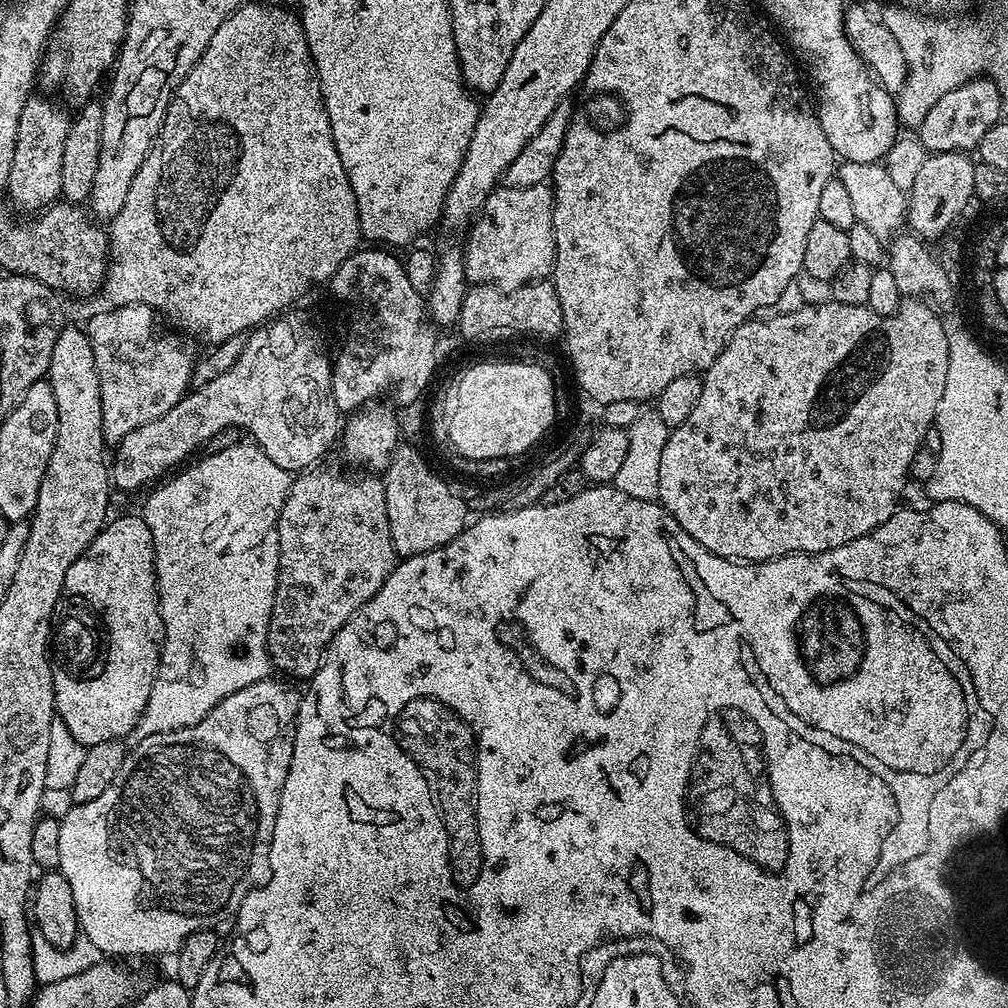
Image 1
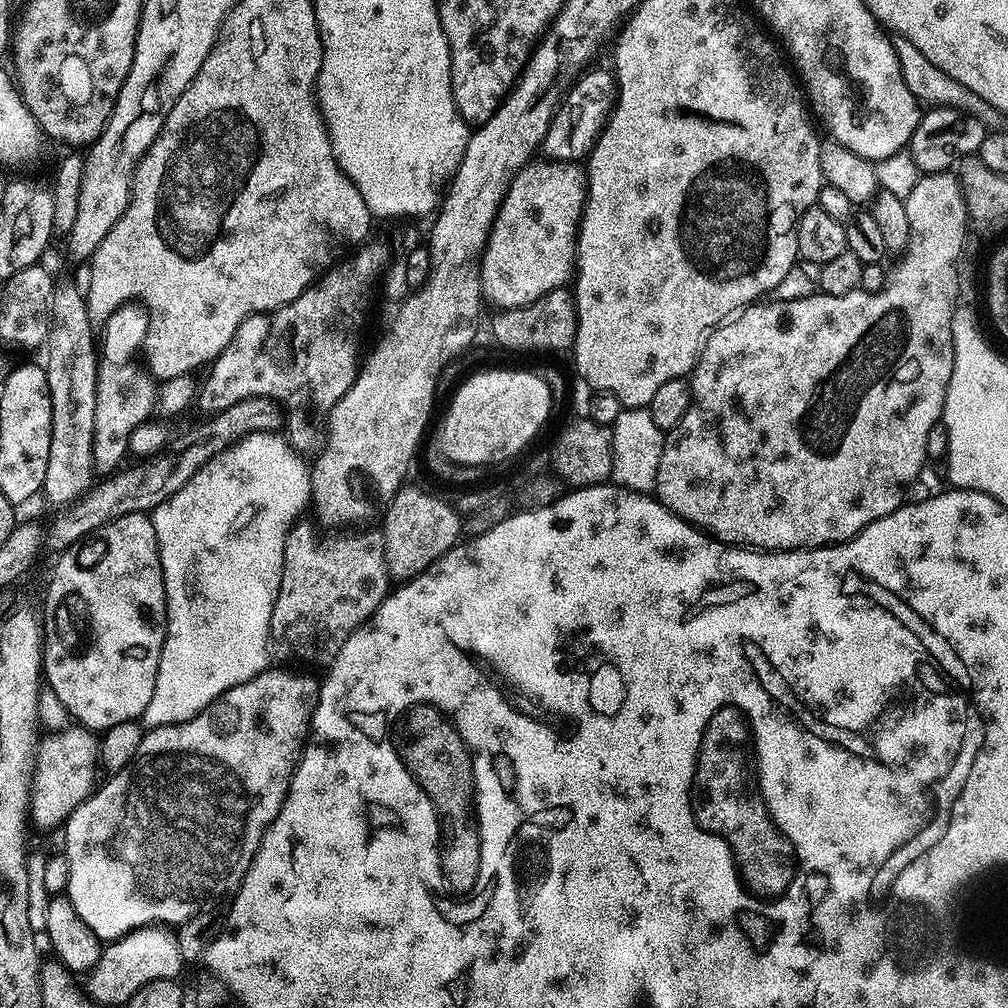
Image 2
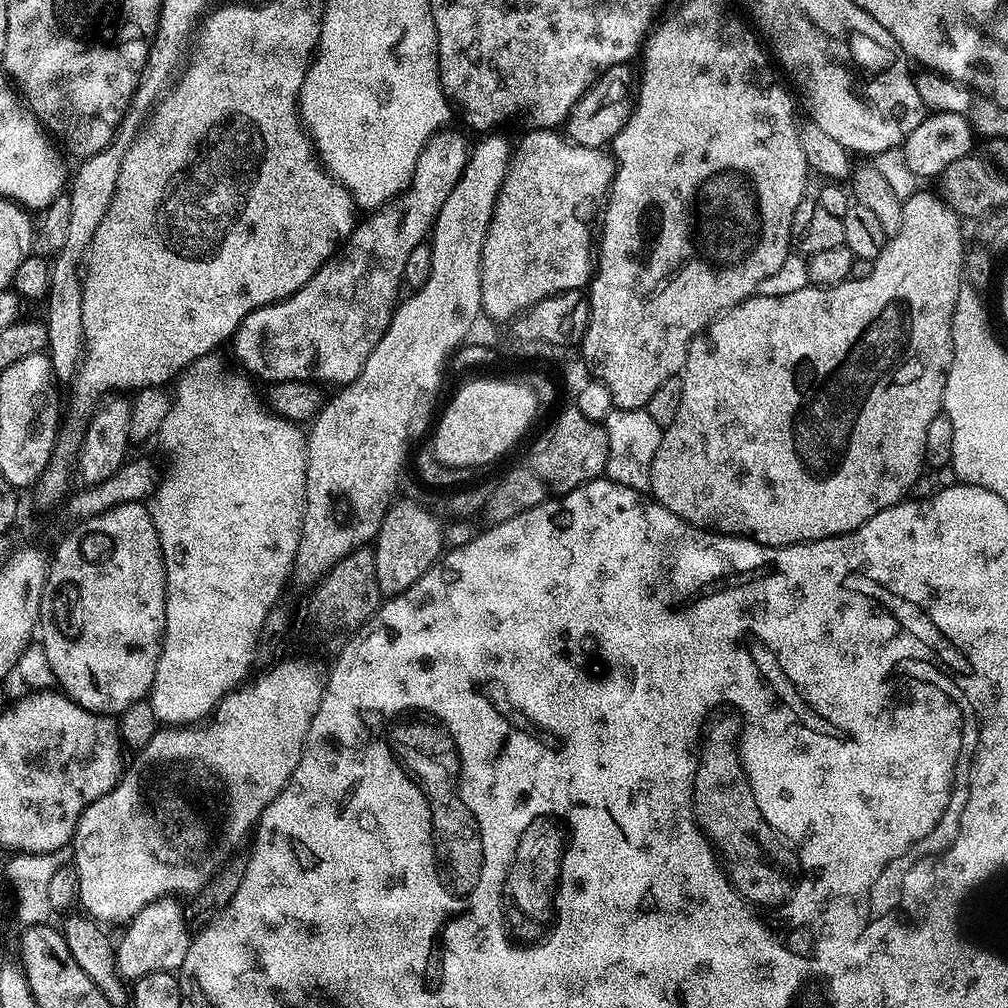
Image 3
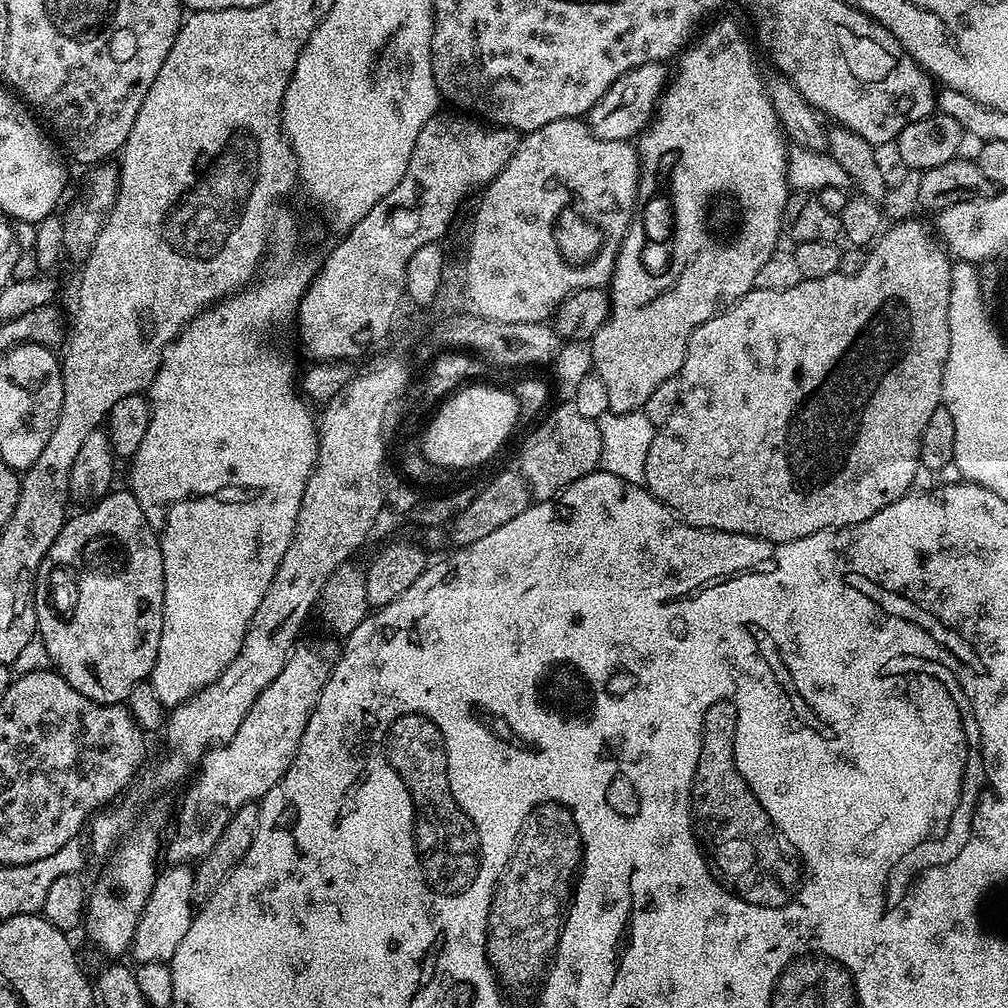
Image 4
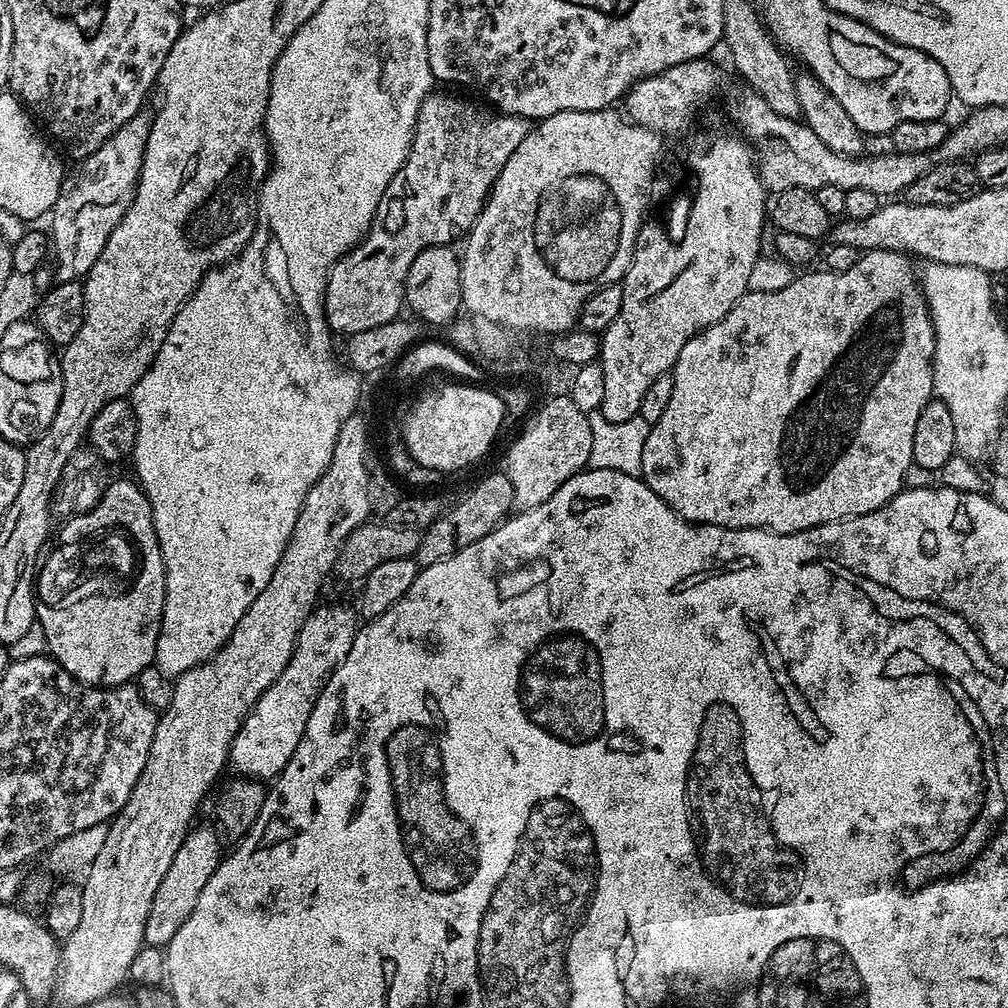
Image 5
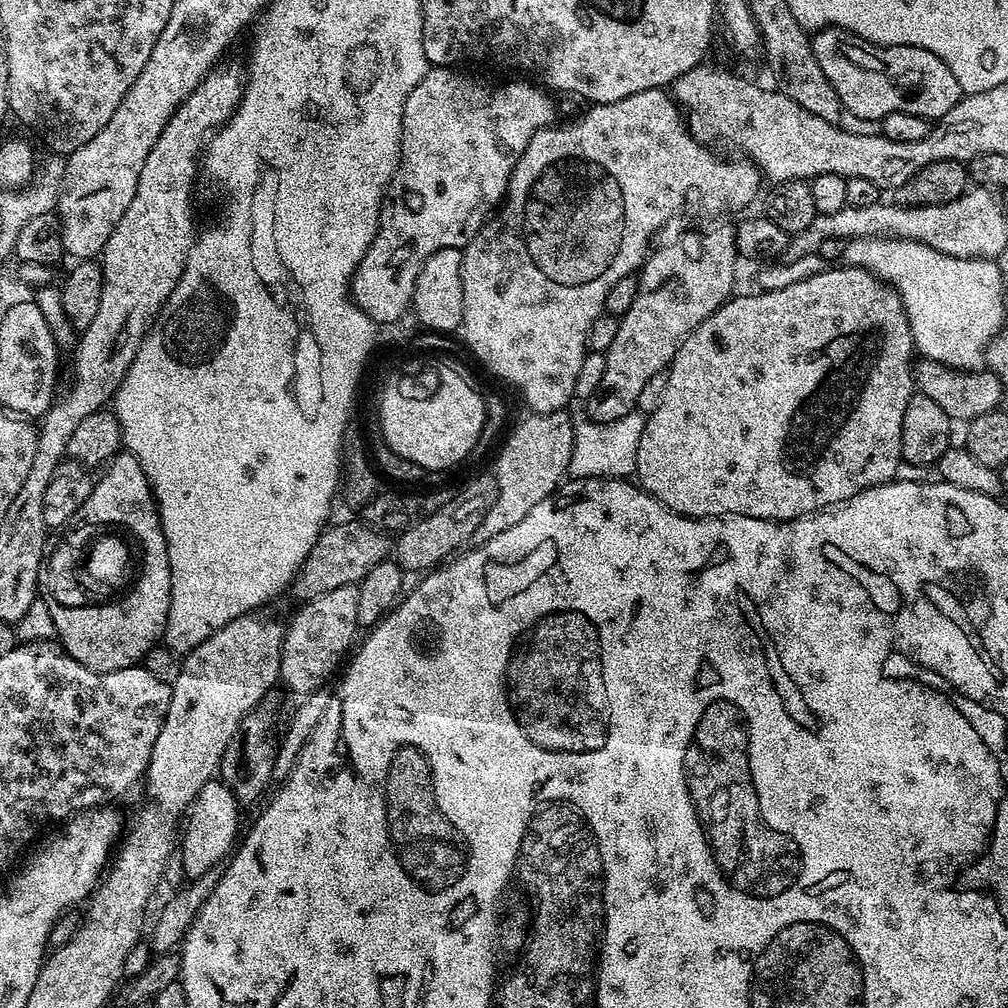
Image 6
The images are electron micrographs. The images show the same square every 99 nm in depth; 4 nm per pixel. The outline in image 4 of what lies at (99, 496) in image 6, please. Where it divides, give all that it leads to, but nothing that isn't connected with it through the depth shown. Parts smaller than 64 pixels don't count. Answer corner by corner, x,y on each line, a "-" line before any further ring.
113,490
107,496
96,501
87,509
88,528
116,532
122,542
126,542
131,564
122,574
112,580
99,580
97,584
84,584
74,595
80,604
76,611
76,620
72,624
60,624
56,616
48,616
43,606
36,606
36,627
38,639
46,646
46,654
51,667
60,673
78,694
90,698
99,704
124,704
134,686
147,681
154,670
158,658
158,642
162,638
162,618
164,617
164,567
162,550
156,537
156,531
148,524
142,506
138,506
131,491

